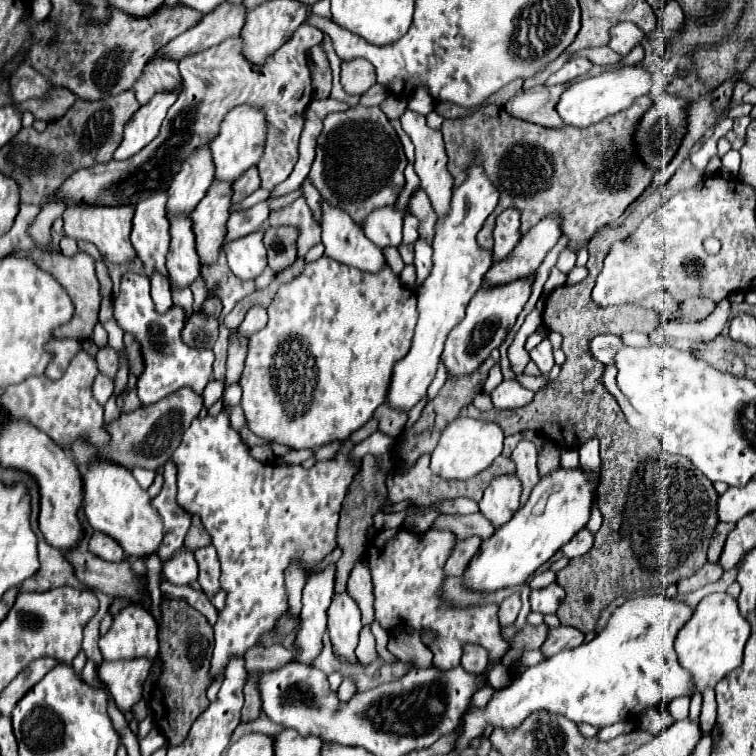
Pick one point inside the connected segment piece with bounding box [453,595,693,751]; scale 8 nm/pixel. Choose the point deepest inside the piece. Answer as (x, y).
(626, 669)

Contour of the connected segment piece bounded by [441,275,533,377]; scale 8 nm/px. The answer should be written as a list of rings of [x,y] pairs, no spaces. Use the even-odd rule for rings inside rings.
[[[533,275],[527,279],[517,279],[517,281],[501,285],[501,287],[489,287],[489,289],[481,287],[475,293],[475,297],[471,299],[471,303],[467,307],[465,319],[449,333],[449,337],[445,341],[445,351],[443,351],[441,359],[451,377],[471,375],[489,357],[489,353],[505,341],[507,333],[515,325],[517,315],[521,313],[523,305],[527,303],[527,299],[531,295],[531,281],[533,281]]]

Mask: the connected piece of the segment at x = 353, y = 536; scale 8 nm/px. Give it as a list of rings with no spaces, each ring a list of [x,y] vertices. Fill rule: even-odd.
[[[365,455],[361,461],[361,473],[357,473],[357,479],[353,479],[353,483],[349,485],[349,495],[345,495],[345,503],[341,509],[341,519],[339,519],[339,529],[337,529],[337,547],[343,551],[341,559],[337,561],[337,581],[335,581],[335,591],[341,593],[347,585],[349,573],[353,569],[353,561],[357,559],[357,555],[363,553],[365,549],[365,533],[367,527],[373,523],[371,515],[381,509],[381,501],[387,495],[387,487],[385,487],[385,471],[377,469],[377,461],[373,455]]]

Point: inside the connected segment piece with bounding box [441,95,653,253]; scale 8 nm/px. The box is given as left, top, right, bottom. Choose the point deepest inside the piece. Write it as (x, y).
(577, 174)

